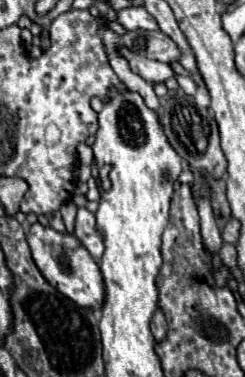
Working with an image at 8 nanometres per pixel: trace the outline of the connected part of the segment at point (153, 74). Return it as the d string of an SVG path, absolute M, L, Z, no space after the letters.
M120 48L120 54L130 62L132 72L142 76L150 84L160 84L160 82L166 82L168 78L174 76L172 68L168 64L164 64L164 62L144 58L144 56L136 54L136 52L130 52L128 48Z

